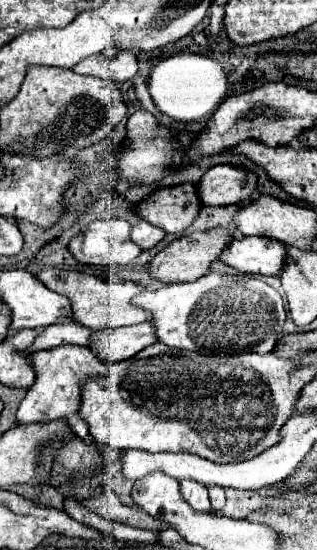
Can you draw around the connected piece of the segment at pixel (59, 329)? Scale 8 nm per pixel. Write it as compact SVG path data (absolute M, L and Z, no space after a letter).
M65 321L65 323L55 323L45 327L45 331L35 339L31 351L41 351L41 349L53 349L63 343L73 343L73 345L89 345L91 335L95 331L91 327L83 327L75 321Z

